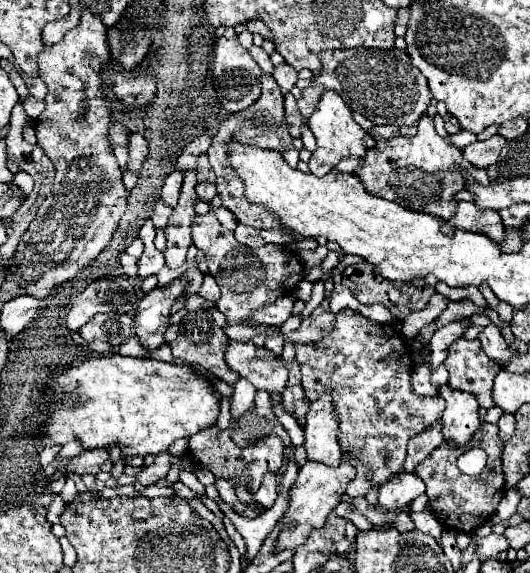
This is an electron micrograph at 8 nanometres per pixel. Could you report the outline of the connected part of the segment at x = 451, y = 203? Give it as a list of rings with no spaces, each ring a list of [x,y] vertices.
[[[424,114],[418,120],[416,136],[376,140],[376,146],[368,148],[364,164],[356,170],[356,174],[364,182],[366,190],[374,190],[374,194],[386,200],[394,200],[408,210],[426,212],[450,220],[458,206],[456,192],[468,186],[468,180],[462,176],[462,168],[458,164],[468,162],[462,158],[462,152],[456,146],[448,144],[442,136],[436,134],[432,118]]]

